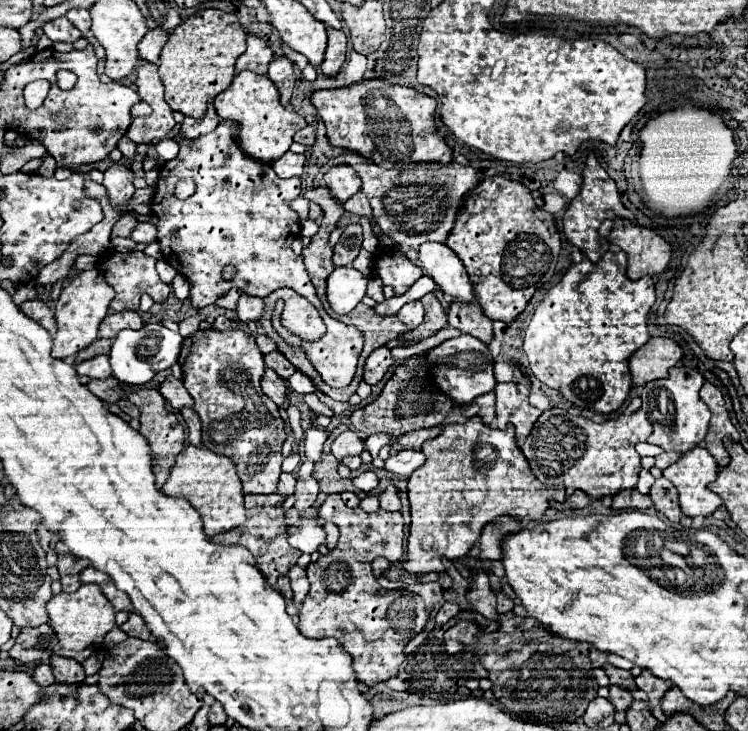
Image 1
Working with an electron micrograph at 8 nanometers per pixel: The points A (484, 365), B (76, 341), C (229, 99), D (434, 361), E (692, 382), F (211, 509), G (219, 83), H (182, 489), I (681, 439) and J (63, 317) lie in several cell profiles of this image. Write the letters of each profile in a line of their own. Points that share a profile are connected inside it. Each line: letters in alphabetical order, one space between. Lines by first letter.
A D
B J
C
E I
F H
G

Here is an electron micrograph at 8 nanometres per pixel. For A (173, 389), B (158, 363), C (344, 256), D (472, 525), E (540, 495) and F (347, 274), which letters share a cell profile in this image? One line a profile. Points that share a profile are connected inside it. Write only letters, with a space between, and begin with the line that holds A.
A
B
C
D E
F

